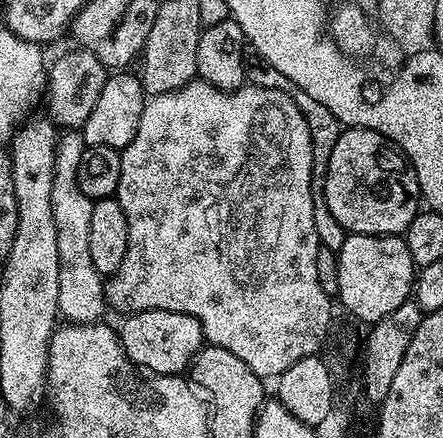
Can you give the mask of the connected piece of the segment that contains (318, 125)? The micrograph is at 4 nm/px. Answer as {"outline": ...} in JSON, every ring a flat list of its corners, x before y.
{"outline":[[253,50,248,51,243,57,243,75,248,84,256,84,262,88,281,90,285,94,289,94,289,98,293,98,297,110,301,110,301,114,309,126,309,138,311,139,313,226,317,226,317,238,319,239,320,245,328,248,330,252,338,254,348,233,344,232,341,222,337,222,337,218,333,218,333,214,329,210,329,202,325,202,325,178,327,177,327,167,329,166,329,154,333,154,333,146,337,146,337,138,341,131,339,120,333,118,331,111,325,106,321,106,321,102,316,102,313,98,309,98,309,94,305,94,305,90,293,86,293,82,289,82,289,78,285,78,285,74,281,74,281,70,269,66,269,62,265,62,265,58,261,58]]}

